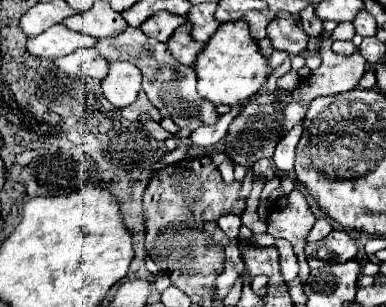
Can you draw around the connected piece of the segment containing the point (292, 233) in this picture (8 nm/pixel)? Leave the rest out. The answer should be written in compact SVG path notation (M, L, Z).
M293 190L287 196L281 196L275 206L271 216L267 218L267 232L273 238L285 238L291 242L293 252L299 262L299 280L305 282L309 274L309 264L305 260L303 248L307 244L307 234L315 224L315 214L307 204L307 198L299 192Z

